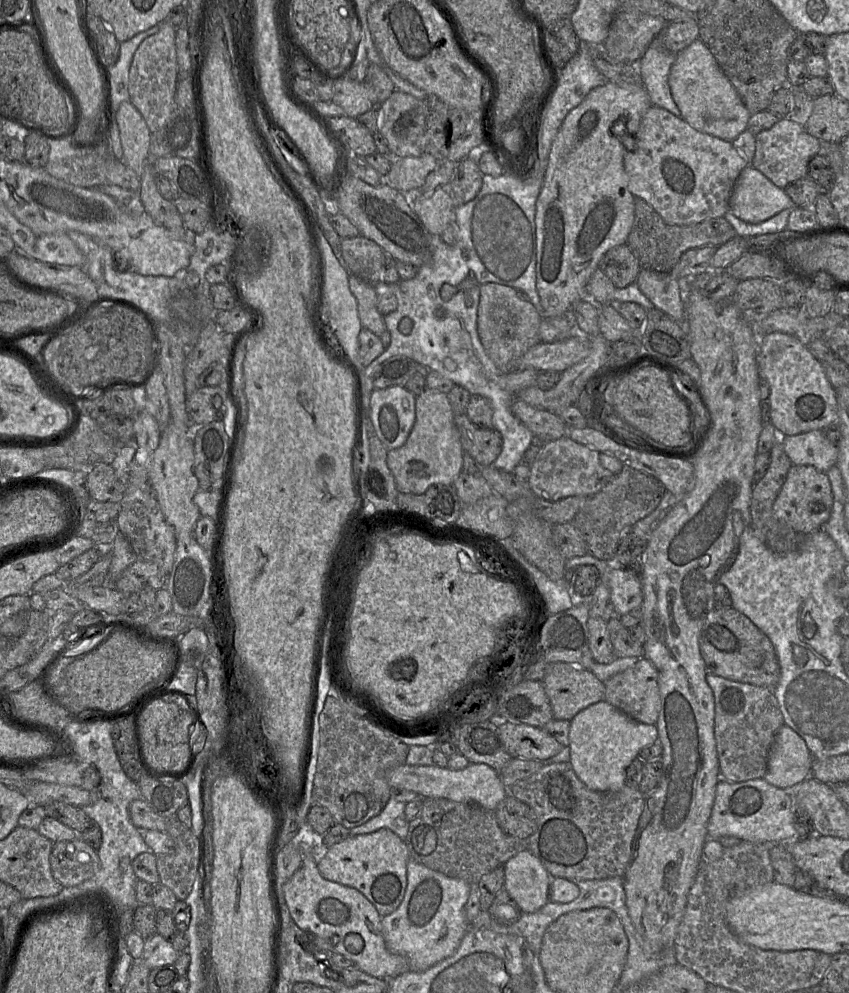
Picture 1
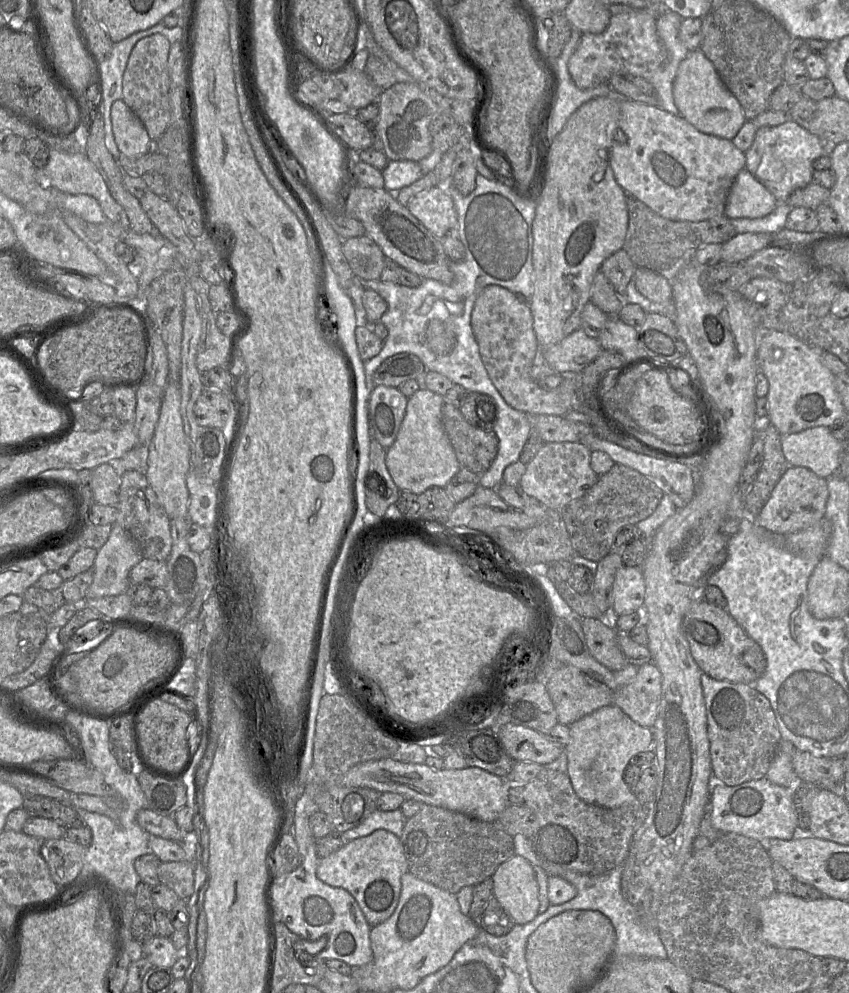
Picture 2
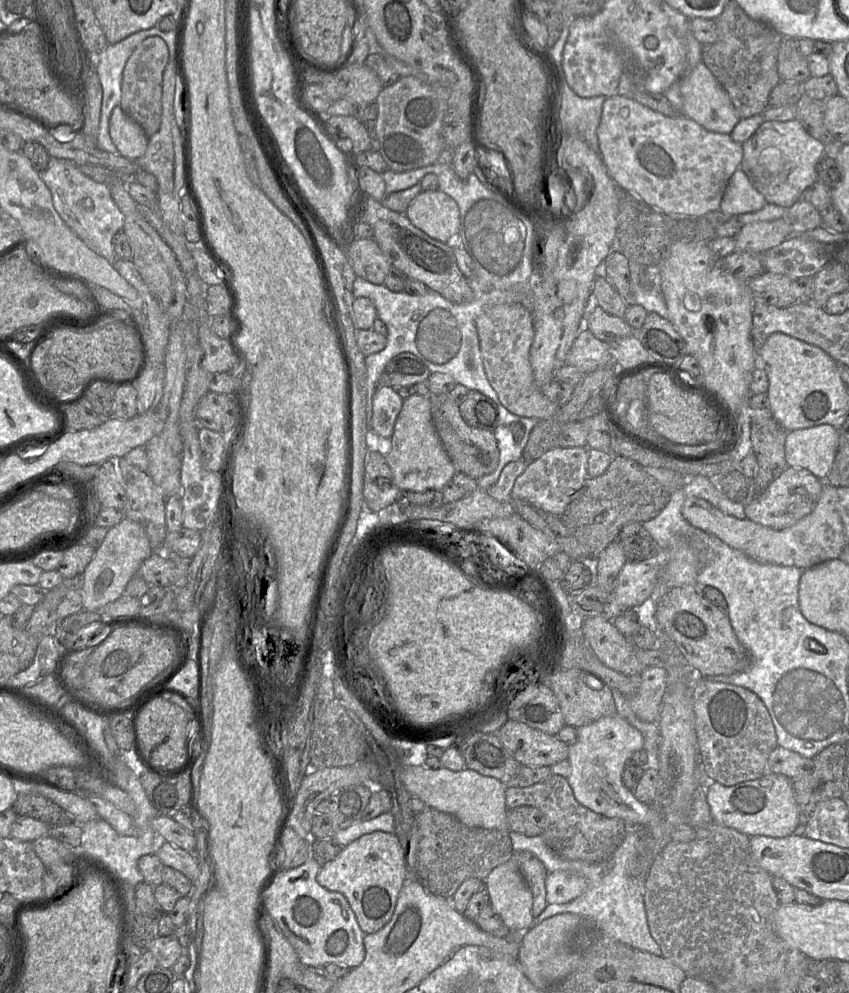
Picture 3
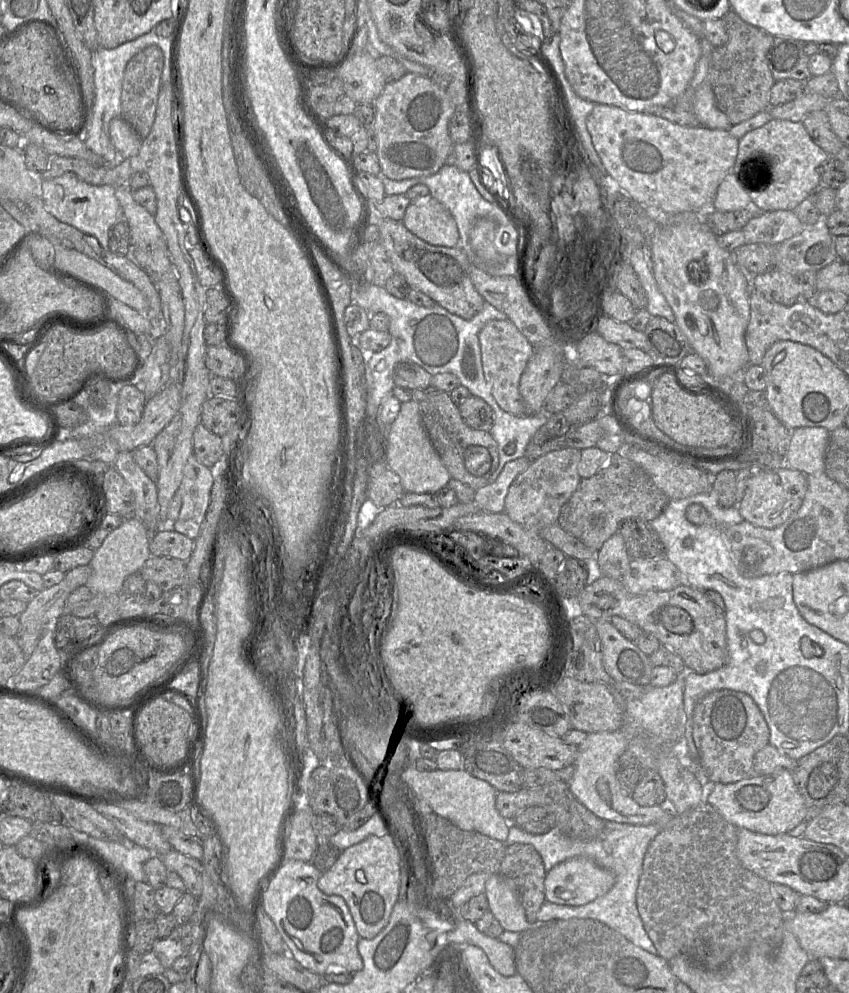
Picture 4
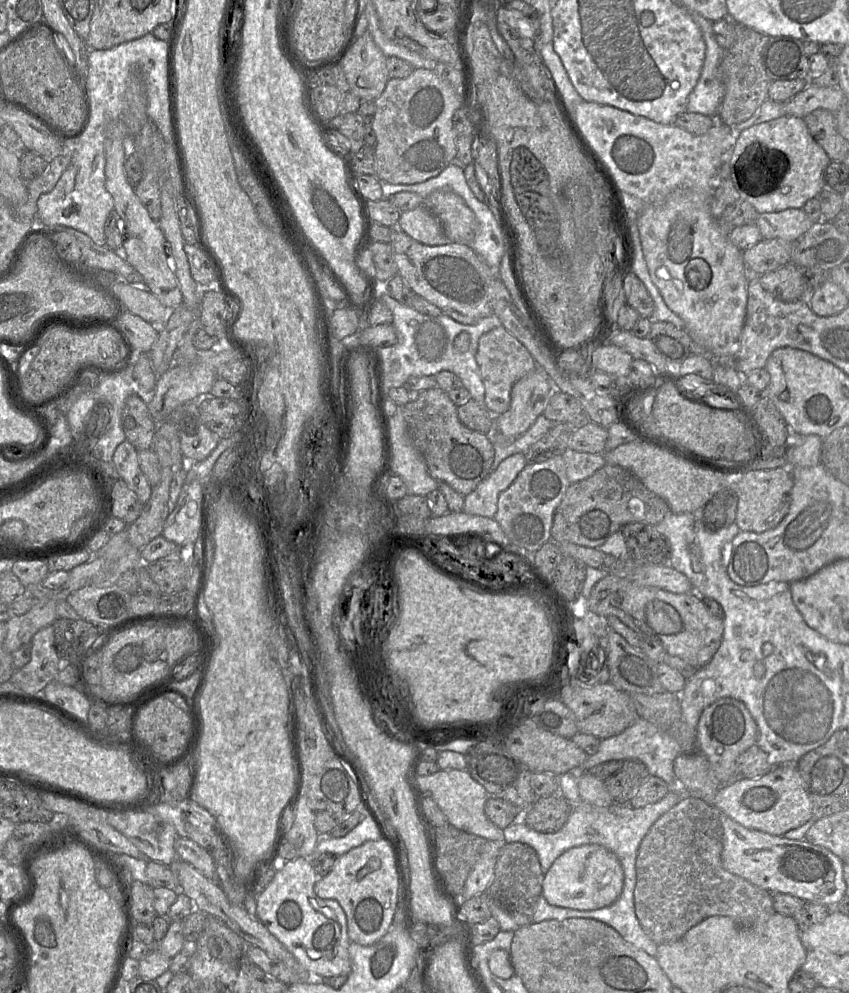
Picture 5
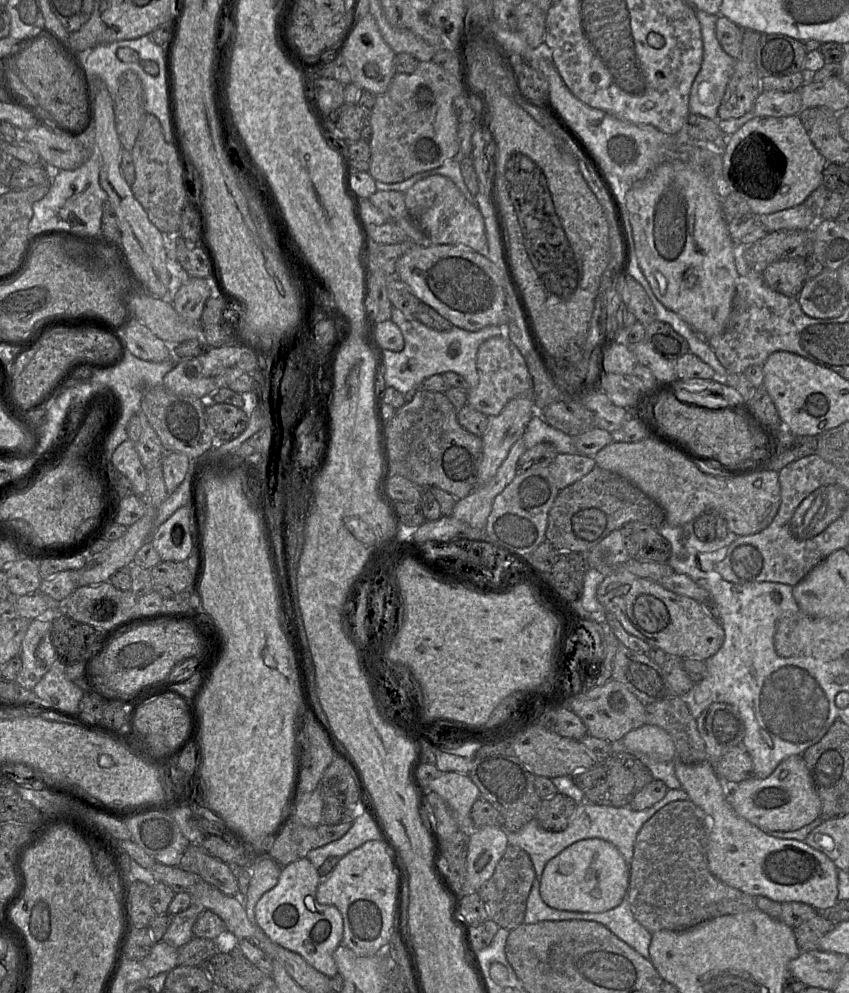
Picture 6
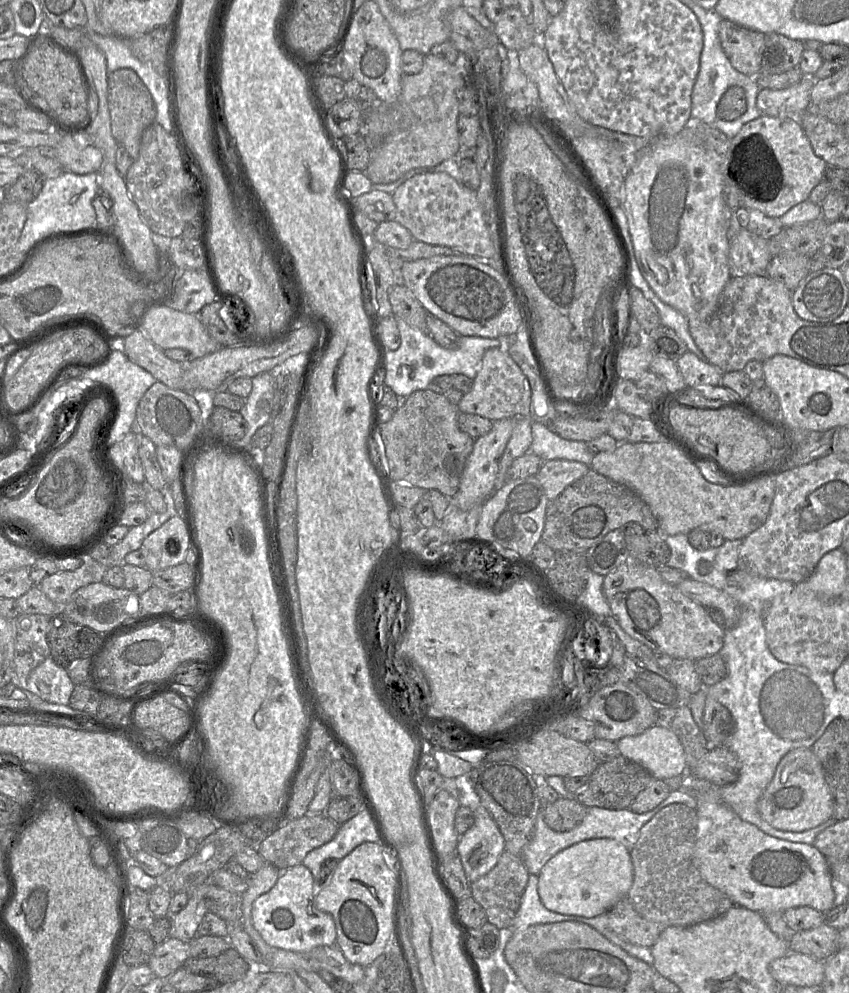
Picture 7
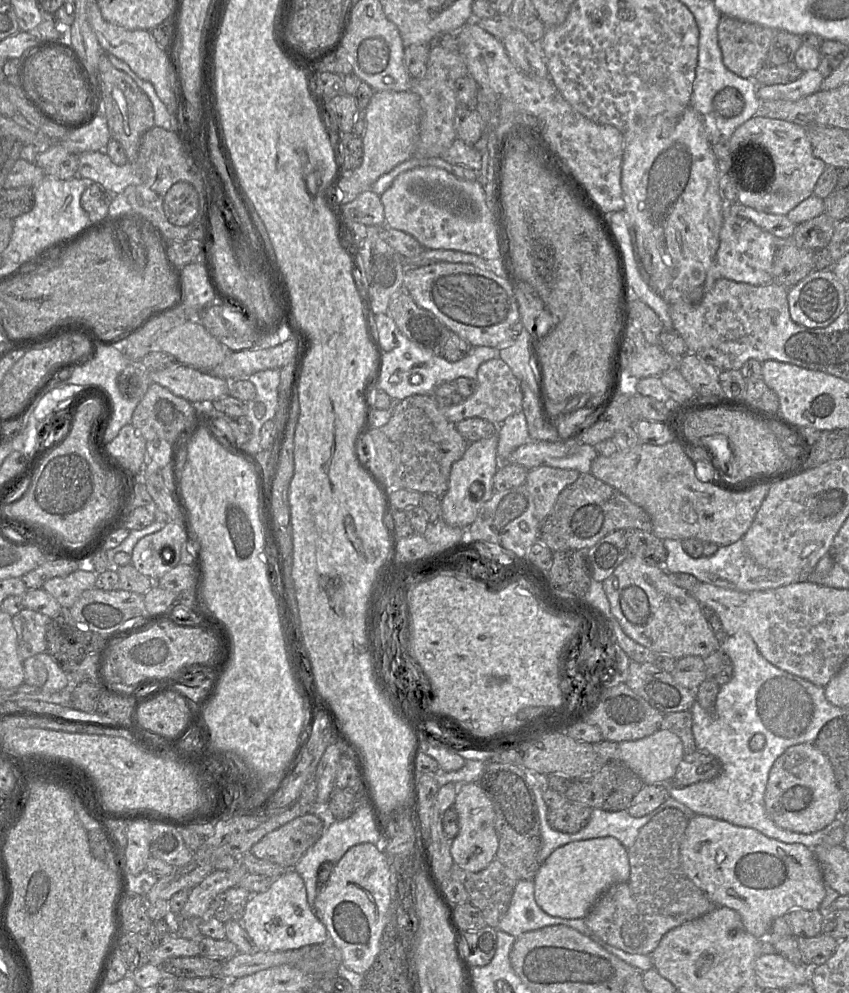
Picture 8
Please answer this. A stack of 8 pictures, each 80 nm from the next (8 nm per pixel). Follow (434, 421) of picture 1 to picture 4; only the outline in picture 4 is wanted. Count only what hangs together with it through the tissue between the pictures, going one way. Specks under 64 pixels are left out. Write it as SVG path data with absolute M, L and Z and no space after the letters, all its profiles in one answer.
M419 402L402 403L397 418L387 430L389 435L379 436L385 446L384 461L400 477L405 492L436 494L448 485L451 476L424 427Z

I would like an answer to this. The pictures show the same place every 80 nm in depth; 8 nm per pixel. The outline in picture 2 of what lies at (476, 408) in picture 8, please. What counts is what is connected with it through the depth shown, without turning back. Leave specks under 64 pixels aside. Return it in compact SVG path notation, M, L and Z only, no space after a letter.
M488 285L476 300L471 325L488 375L512 408L526 414L557 416L565 415L571 409L575 409L580 373L560 373L563 378L562 383L550 391L542 389L530 376L533 365L539 359L539 346L528 301L519 300L516 294L504 287Z

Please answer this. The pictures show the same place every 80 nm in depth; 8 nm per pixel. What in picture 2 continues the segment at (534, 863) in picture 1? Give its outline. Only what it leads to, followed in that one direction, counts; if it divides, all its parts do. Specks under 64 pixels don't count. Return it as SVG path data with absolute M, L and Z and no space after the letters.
M514 854L491 878L493 896L514 924L526 924L539 914L539 887L527 859Z

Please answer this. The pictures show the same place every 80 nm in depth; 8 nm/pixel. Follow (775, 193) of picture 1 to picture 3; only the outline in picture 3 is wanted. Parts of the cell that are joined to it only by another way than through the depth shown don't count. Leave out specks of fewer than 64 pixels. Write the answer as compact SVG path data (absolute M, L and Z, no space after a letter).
M739 168L728 182L719 211L741 215L760 210L766 203L764 196L753 186L747 174Z

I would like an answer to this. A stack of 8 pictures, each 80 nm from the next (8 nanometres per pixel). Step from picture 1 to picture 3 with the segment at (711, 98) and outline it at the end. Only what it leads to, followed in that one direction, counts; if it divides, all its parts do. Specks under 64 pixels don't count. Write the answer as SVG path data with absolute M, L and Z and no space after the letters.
M700 62L680 78L680 93L682 114L677 115L685 115L706 130L730 135L741 119L728 93L704 62Z

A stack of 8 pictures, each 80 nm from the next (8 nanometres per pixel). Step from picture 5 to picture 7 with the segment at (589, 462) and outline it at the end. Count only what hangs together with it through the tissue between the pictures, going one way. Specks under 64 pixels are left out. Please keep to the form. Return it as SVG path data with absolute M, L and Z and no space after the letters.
M555 459L543 462L535 475L549 501L557 498L564 489L588 473L590 467L582 462Z

